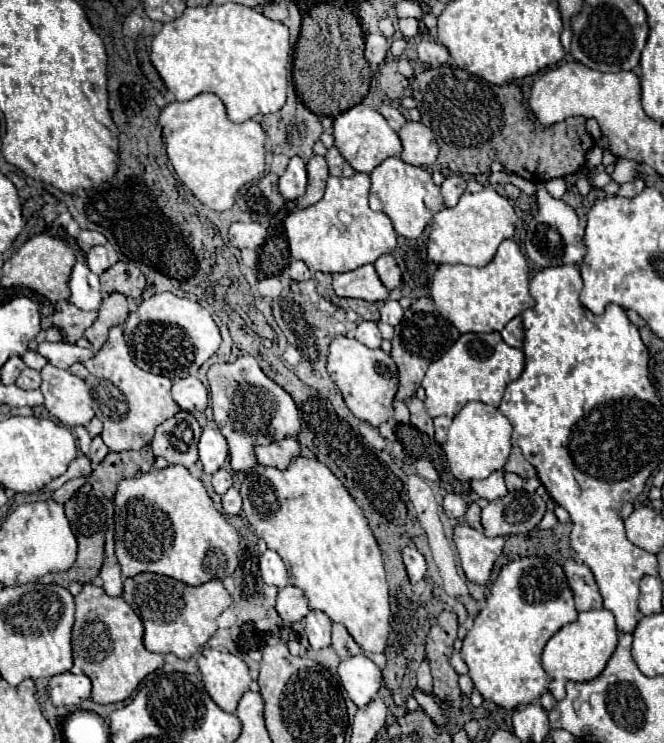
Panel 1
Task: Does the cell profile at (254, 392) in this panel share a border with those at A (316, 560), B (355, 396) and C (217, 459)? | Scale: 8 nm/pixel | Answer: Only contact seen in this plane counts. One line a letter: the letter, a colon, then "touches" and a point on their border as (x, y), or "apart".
A: touches (250, 472)
B: apart
C: touches (225, 440)

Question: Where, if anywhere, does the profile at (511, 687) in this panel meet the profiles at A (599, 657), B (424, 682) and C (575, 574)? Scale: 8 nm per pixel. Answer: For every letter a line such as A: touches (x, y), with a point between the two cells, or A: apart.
A: touches (544, 648)
B: apart
C: touches (568, 585)

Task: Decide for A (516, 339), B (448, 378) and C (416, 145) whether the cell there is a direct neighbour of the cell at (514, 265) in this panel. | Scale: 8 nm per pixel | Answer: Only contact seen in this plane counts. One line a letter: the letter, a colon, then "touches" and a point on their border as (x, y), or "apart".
A: touches (509, 321)
B: touches (480, 332)
C: apart

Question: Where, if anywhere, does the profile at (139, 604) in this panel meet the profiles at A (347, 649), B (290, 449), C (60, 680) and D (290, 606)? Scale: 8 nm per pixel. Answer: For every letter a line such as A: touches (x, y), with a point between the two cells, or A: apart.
A: apart
B: apart
C: apart
D: apart

